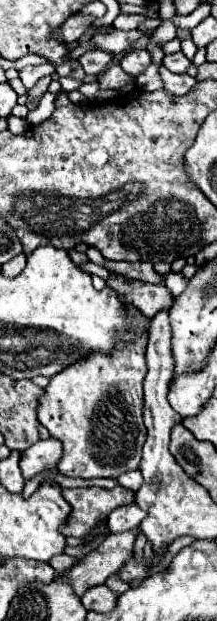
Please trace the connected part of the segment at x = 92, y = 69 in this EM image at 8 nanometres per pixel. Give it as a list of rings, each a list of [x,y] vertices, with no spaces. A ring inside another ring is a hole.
[[[94,49],[94,51],[86,51],[78,61],[82,63],[86,75],[100,75],[108,67],[108,63],[112,61],[112,55],[106,51]]]

